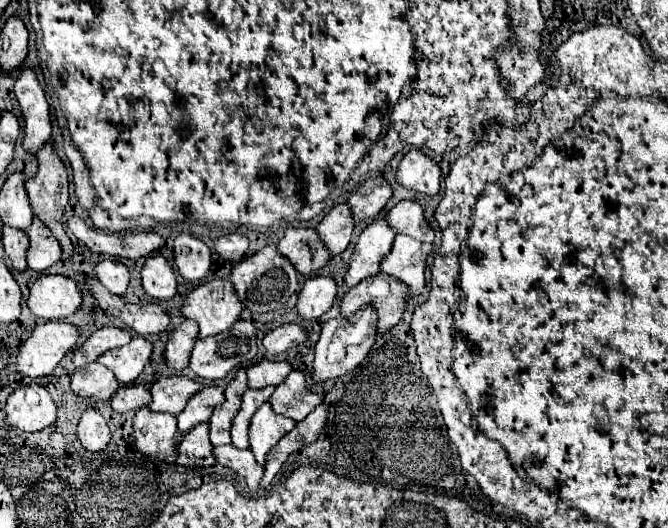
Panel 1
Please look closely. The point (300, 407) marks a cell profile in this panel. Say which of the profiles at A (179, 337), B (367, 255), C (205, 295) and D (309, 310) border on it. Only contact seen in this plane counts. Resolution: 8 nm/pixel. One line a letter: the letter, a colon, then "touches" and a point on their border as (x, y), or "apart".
A: apart
B: apart
C: apart
D: apart

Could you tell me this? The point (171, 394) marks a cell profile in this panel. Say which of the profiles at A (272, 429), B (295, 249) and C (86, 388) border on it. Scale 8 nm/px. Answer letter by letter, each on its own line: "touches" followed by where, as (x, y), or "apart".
A: apart
B: apart
C: apart

